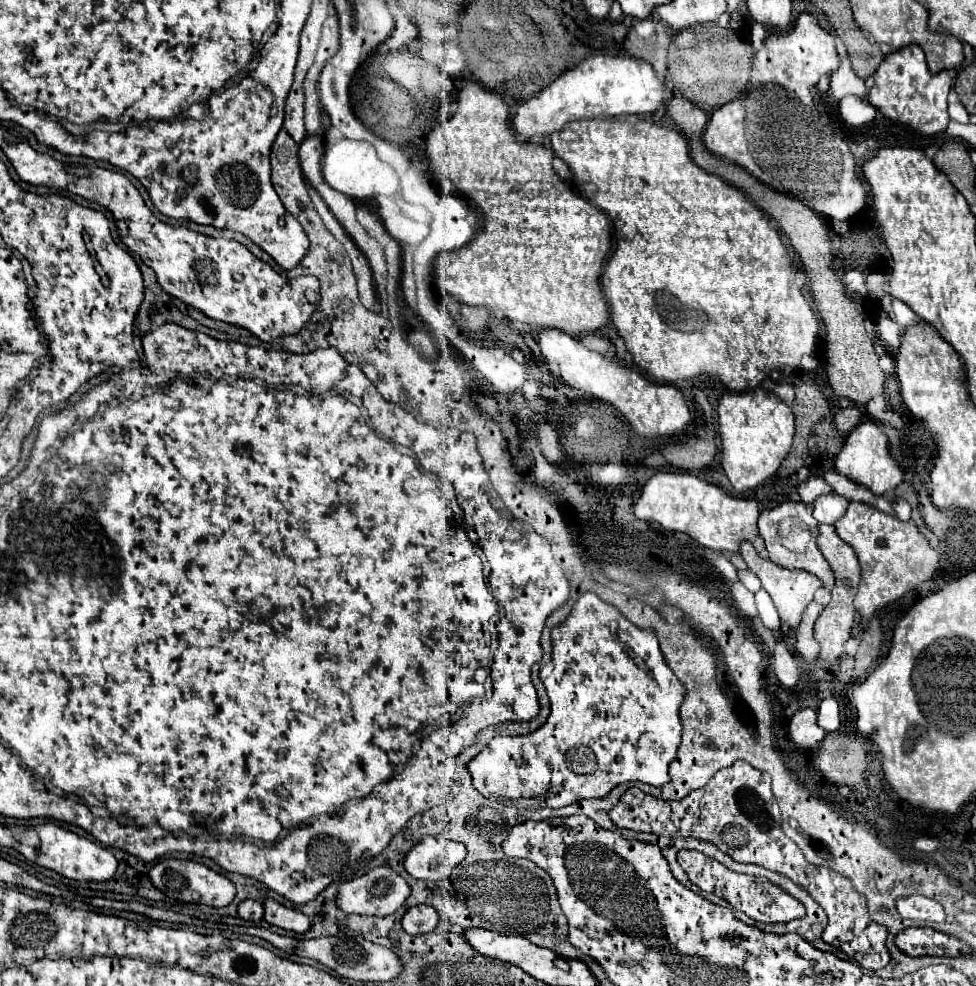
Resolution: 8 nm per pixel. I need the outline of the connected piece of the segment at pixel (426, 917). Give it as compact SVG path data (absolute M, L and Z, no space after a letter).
M428 904L412 906L402 918L402 928L414 936L432 932L436 926L438 926L438 912Z

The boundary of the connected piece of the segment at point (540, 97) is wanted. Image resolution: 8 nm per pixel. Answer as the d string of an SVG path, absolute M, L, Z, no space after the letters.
M590 56L576 68L566 70L550 86L536 96L520 102L512 126L517 136L525 141L542 134L550 136L560 132L564 124L572 120L588 118L612 118L622 114L652 114L664 102L664 86L656 78L654 68L648 62L630 56Z

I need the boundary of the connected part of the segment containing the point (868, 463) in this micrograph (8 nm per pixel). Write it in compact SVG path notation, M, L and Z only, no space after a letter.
M870 420L858 424L846 438L840 454L836 456L834 468L838 474L844 474L848 480L866 486L872 494L884 496L892 492L902 482L902 470L898 468L896 460L888 452L888 438L882 428Z

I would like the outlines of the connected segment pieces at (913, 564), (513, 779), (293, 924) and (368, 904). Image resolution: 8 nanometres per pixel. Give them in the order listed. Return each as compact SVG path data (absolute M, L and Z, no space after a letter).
M850 502L846 514L836 520L834 526L838 536L854 548L862 568L862 580L854 598L854 608L864 618L870 618L878 608L902 598L918 584L930 580L938 568L938 554L920 534L914 520L902 522L894 516L874 510L868 504Z
M586 592L574 604L574 610L572 610L570 618L552 630L552 644L554 644L552 660L540 668L540 680L544 682L548 698L552 702L552 712L548 716L546 724L540 726L536 732L524 734L524 736L496 736L496 738L492 738L488 742L488 746L478 756L474 756L468 762L468 772L470 772L472 780L474 780L474 788L482 796L486 796L490 800L496 800L496 802L502 802L502 804L508 804L508 802L512 802L516 798L536 798L536 796L546 792L546 796L550 796L550 794L556 796L556 808L562 808L562 806L574 804L574 802L578 802L582 798L604 798L614 786L618 786L622 782L638 780L638 782L646 782L646 784L652 784L652 786L668 784L668 780L670 780L668 764L676 758L676 750L678 750L678 744L680 744L682 724L680 724L678 708L680 708L680 702L684 698L686 688L674 676L674 672L666 666L666 660L664 660L664 656L660 652L656 634L652 630L642 630L642 628L634 626L614 606L602 602L594 592Z
M274 900L264 902L264 920L272 926L292 930L292 932L306 932L310 928L310 920L296 908L286 908Z
M384 866L384 868L372 868L368 874L352 878L352 880L340 884L336 904L346 914L386 916L386 914L394 914L406 902L408 896L410 896L410 888L408 888L406 880L400 874L396 874L394 870Z

